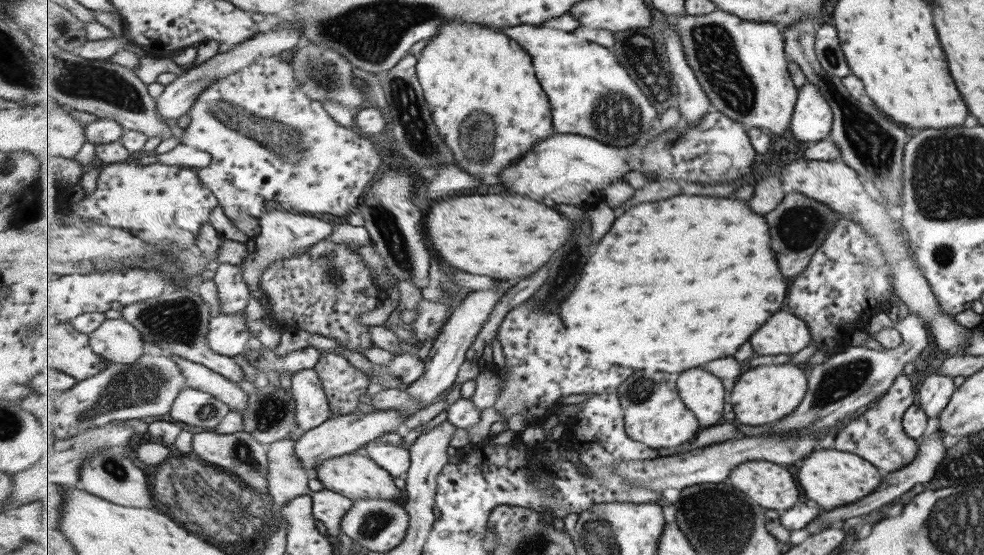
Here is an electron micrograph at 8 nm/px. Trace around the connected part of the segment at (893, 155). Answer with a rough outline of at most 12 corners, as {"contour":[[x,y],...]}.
{"contour":[[813,20],[782,28],[788,60],[829,102],[828,138],[887,204],[902,192],[903,127],[853,98],[813,54]]}

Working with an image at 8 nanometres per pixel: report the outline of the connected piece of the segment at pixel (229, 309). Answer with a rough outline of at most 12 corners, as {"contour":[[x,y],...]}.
{"contour":[[223,264],[214,280],[220,315],[243,315],[251,297],[242,268]]}

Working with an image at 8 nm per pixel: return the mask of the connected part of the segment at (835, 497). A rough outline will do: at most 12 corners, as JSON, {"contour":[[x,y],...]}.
{"contour":[[859,455],[805,458],[805,496],[833,510],[873,492],[881,474]]}

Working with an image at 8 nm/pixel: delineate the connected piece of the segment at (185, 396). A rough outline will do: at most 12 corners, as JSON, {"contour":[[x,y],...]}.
{"contour":[[188,387],[170,416],[213,431],[229,414],[229,404]]}

